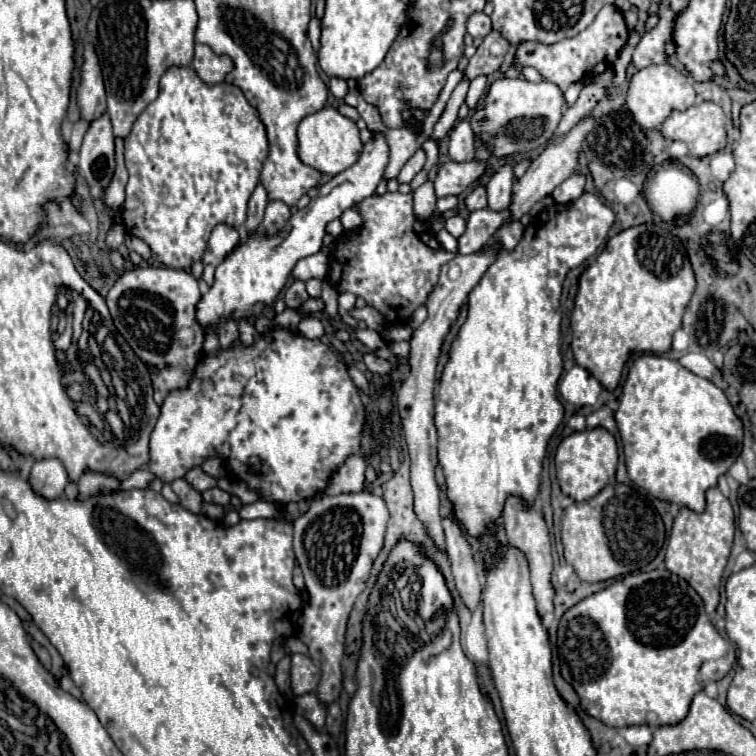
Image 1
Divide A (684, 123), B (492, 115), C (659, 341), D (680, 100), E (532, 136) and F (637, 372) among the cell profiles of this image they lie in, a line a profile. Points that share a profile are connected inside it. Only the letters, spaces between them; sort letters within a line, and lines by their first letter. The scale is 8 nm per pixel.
A
B E
C
D
F

